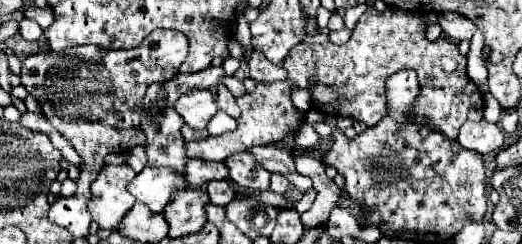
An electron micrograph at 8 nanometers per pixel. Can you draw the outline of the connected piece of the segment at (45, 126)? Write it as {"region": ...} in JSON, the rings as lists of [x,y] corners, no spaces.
{"region":[[[24,112],[24,114],[20,116],[20,124],[22,124],[24,128],[30,128],[30,130],[36,130],[36,132],[48,134],[52,140],[56,140],[56,146],[58,146],[58,142],[62,140],[62,136],[52,128],[52,124],[50,124],[42,114],[38,114],[38,112]]]}

